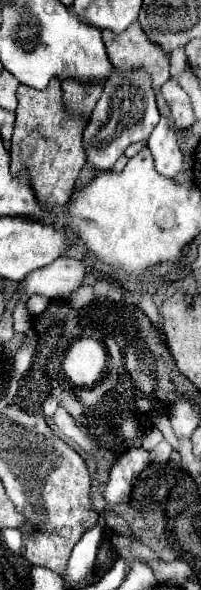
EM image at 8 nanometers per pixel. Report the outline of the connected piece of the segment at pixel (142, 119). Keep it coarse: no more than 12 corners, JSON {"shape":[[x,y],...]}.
{"shape":[[142,67],[114,69],[84,131],[98,171],[150,137],[160,113]]}

